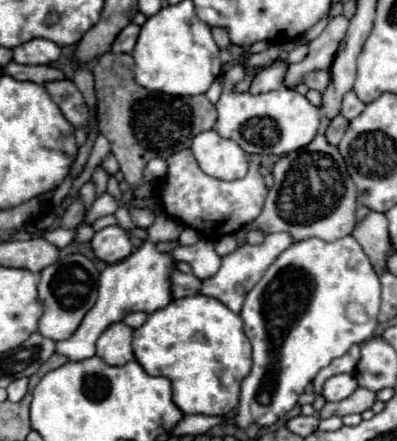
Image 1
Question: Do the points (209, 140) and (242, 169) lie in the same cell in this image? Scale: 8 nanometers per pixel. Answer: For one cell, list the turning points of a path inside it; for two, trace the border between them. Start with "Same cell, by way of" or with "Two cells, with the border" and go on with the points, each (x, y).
Same cell, by way of (219, 150), (226, 155)

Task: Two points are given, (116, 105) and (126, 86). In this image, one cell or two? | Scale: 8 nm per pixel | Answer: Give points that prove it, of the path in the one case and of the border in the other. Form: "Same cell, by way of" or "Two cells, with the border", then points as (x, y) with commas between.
Same cell, by way of (124, 96)

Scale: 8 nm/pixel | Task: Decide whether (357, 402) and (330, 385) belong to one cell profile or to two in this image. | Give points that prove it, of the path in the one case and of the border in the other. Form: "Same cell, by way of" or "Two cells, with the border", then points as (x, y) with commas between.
Two cells, with the border (327, 402), (338, 402), (342, 399), (346, 399), (346, 397), (352, 395), (352, 393), (354, 393), (354, 391), (356, 391), (356, 389), (359, 386)

